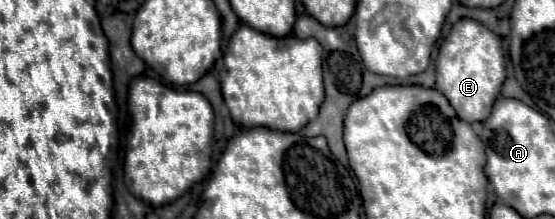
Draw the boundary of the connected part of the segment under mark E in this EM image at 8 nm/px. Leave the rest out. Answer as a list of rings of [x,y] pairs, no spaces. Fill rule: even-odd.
[[[463,18],[443,40],[437,56],[437,90],[451,102],[457,116],[465,122],[483,122],[505,82],[505,58],[501,38],[481,22]]]

